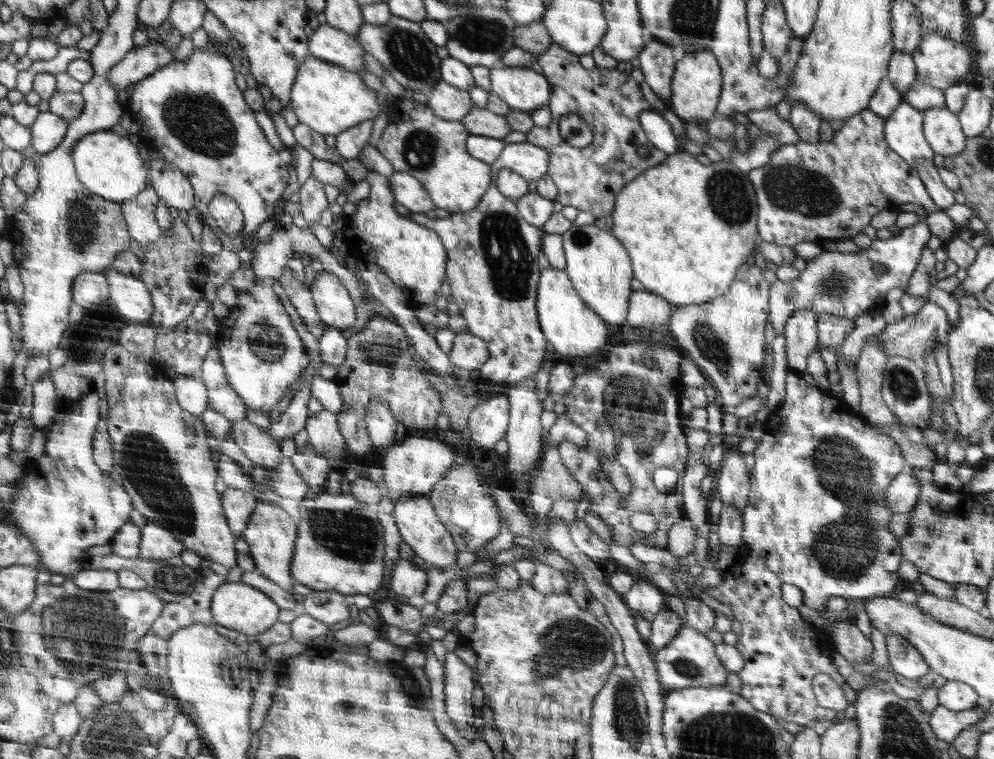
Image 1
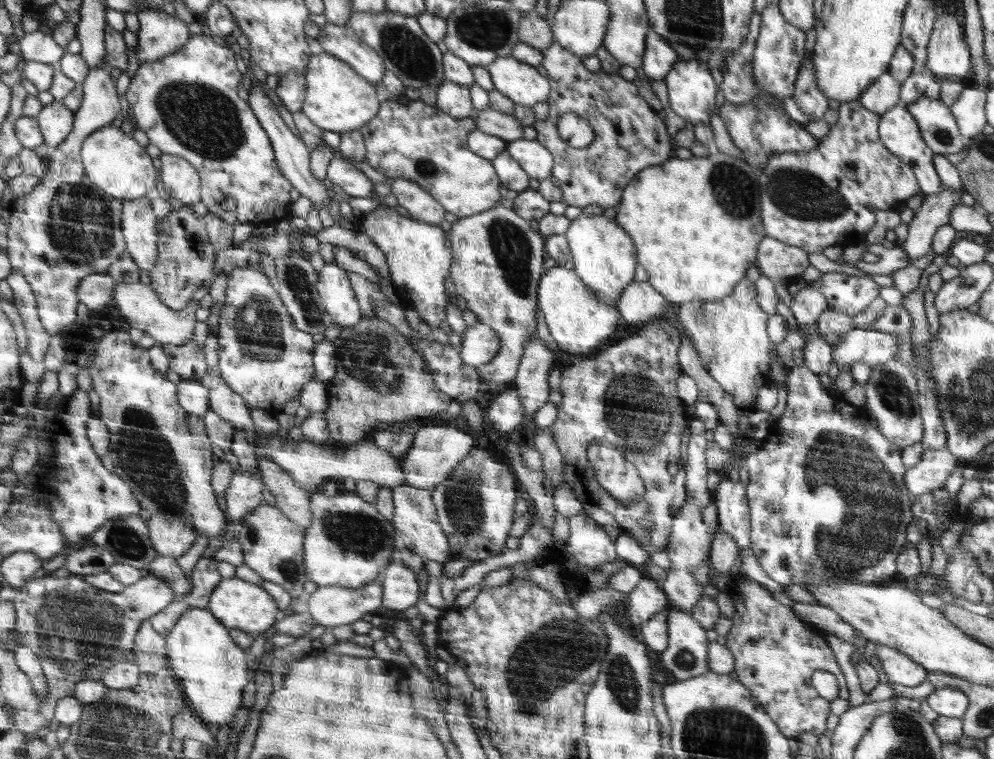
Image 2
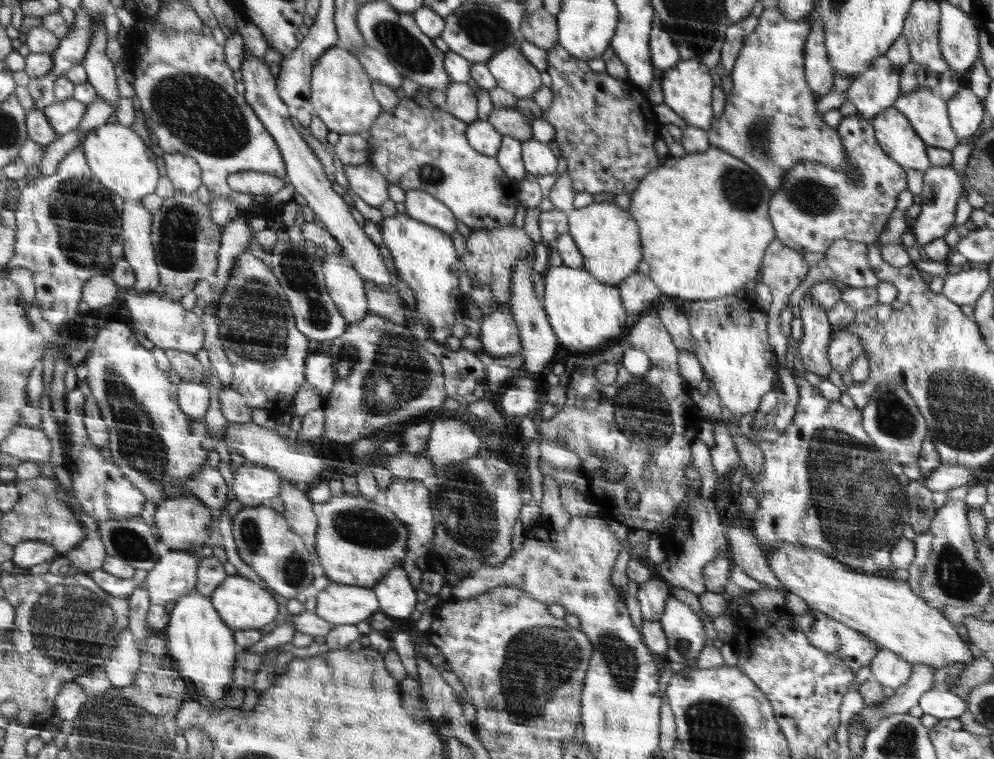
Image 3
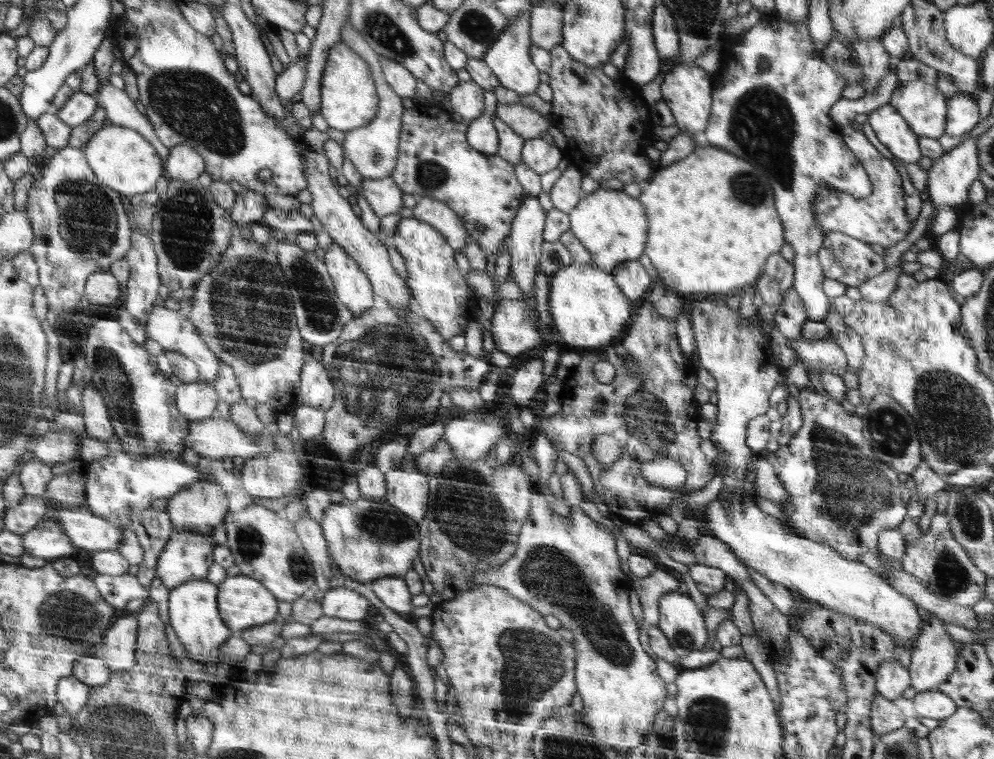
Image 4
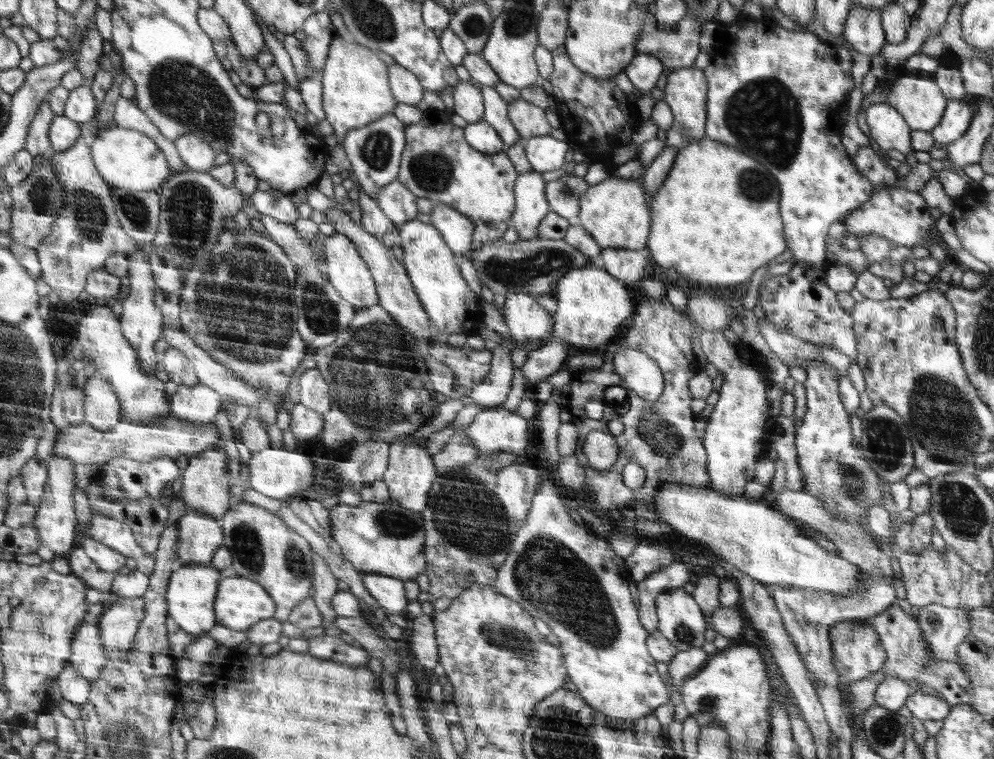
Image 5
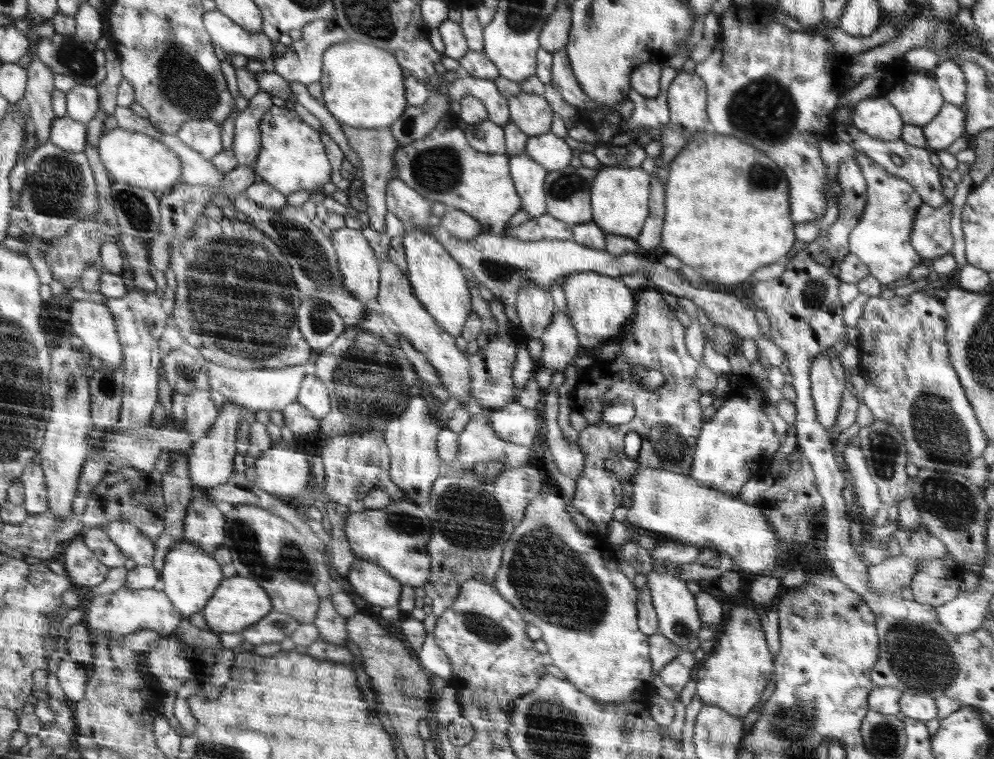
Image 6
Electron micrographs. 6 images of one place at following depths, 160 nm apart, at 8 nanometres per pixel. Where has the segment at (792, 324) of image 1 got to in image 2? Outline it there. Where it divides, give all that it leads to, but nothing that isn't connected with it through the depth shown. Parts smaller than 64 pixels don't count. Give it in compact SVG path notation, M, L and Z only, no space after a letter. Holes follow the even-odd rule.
M806 285L793 296L789 308L796 318L793 328L800 329L804 325L816 323L818 317L830 307L817 288Z

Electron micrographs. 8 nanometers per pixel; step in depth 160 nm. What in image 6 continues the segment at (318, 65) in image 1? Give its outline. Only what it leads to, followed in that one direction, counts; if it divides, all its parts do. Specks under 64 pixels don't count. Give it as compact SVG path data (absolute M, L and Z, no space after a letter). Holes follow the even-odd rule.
M352 39L326 49L319 83L330 114L340 124L356 128L389 127L408 105L405 78L396 56Z

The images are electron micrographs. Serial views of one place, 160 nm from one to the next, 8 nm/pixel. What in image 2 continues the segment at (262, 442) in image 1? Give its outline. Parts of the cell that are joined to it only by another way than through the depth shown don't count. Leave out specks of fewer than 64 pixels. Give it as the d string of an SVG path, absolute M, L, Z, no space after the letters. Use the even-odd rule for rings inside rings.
M256 449L254 455L259 462L258 470L263 476L266 488L276 499L275 506L300 528L307 529L312 519L309 492L300 488L281 466L265 458L266 455L256 453Z

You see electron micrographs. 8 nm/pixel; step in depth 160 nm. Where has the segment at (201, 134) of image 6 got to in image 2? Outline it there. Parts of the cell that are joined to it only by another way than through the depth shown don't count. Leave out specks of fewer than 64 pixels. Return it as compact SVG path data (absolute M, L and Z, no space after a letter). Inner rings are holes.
M160 153L160 180L166 193L186 205L200 201L200 178L193 164L173 154Z

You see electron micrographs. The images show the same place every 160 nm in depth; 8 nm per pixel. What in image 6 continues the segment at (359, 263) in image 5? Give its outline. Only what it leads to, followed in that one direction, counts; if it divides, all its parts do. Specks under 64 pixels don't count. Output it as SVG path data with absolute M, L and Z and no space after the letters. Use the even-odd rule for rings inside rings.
M345 226L334 230L331 240L345 285L361 301L370 302L376 298L376 294L379 294L378 272L381 268L367 237L361 230Z

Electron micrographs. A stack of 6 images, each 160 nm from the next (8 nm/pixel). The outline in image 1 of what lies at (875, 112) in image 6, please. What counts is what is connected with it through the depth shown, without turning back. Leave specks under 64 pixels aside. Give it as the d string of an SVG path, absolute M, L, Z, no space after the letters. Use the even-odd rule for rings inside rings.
M903 100L895 108L895 111L890 116L885 117L885 119L884 136L887 145L898 156L901 156L908 164L915 168L932 202L942 209L948 209L949 206L956 203L954 200L955 191L950 190L942 183L938 176L933 161L935 152L923 135L923 111L910 106L910 104Z

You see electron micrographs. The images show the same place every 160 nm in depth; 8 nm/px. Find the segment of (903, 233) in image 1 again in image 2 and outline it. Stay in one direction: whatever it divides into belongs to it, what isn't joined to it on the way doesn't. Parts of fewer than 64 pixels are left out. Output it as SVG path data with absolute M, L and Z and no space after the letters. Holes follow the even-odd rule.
M942 184L941 189L937 193L925 195L925 199L922 201L920 208L914 213L912 221L907 225L908 237L904 242L898 243L911 260L916 260L931 250L931 244L933 243L936 231L941 226L949 224L951 219L950 213L955 202L954 192L951 191L949 186L944 184ZM824 273L818 281L807 282L817 288L832 309L844 311L851 317L864 312L878 295L878 286L870 277L853 277L844 273Z

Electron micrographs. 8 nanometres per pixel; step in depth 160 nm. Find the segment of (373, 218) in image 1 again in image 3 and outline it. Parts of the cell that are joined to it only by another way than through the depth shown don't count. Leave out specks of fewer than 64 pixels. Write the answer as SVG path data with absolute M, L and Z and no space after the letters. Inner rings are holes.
M404 213L386 217L379 224L382 244L392 266L395 266L402 280L412 289L416 300L416 318L420 319L436 342L444 345L446 338L452 336L450 330L454 326L454 302L456 310L462 312L465 312L467 306L466 296L462 296L462 292L458 290L460 264L451 235Z

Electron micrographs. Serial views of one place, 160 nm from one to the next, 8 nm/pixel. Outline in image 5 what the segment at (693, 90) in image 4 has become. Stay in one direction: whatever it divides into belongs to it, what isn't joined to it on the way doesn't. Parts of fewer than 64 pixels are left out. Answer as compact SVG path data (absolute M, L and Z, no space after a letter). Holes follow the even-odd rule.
M697 67L681 68L668 75L662 100L672 109L672 126L666 131L665 146L683 149L692 141L704 138L706 120L706 73Z

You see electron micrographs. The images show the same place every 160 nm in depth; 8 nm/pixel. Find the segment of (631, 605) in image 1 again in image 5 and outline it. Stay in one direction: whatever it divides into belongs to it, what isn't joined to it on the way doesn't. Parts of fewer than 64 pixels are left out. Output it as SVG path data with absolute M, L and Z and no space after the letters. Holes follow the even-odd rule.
M677 559L638 582L640 620L648 632L658 629L659 617L655 600L667 590L683 586L680 582L686 582L686 578L690 578L690 570L685 562Z

